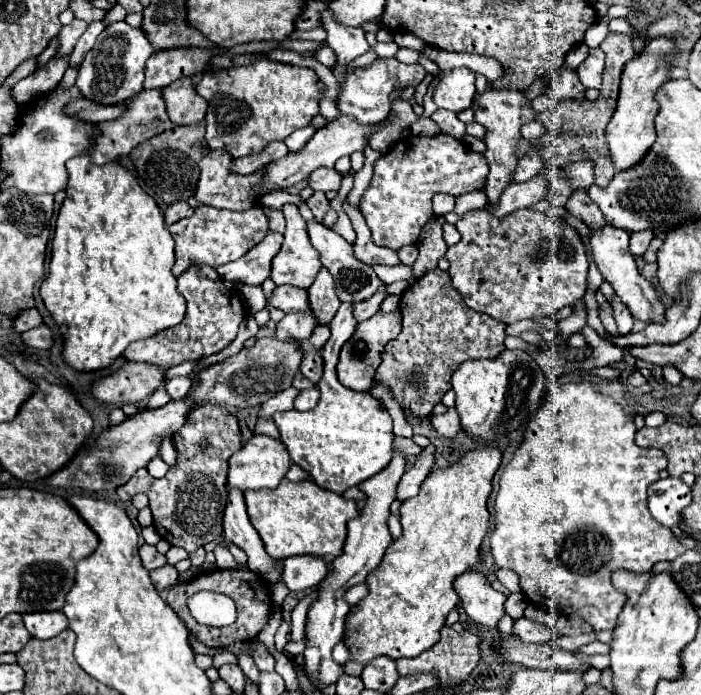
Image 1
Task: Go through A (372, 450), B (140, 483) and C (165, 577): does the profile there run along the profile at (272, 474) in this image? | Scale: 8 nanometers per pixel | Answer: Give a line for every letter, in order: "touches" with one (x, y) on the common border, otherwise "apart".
A: touches (286, 450)
B: touches (227, 465)
C: apart

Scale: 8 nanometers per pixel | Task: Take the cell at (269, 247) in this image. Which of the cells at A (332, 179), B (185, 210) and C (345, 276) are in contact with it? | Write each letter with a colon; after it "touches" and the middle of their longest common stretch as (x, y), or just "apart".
A: apart
B: apart
C: apart

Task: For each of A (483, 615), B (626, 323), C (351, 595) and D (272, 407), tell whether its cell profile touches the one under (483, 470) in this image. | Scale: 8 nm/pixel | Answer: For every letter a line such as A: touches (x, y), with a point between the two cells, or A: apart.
A: touches (454, 584)
B: apart
C: touches (365, 596)
D: apart

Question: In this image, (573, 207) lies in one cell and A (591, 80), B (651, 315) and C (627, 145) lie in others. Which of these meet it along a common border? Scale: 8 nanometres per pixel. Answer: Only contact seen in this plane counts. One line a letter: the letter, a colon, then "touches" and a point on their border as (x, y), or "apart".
A: apart
B: touches (599, 230)
C: apart

